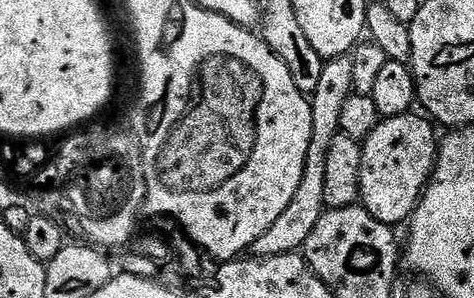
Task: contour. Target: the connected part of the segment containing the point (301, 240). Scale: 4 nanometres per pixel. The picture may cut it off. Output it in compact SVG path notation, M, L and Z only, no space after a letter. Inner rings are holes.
M341 55L335 59L323 62L319 84L310 96L312 109L312 141L309 142L308 157L305 159L304 176L301 177L300 186L296 194L284 209L275 225L261 235L251 247L251 254L257 257L278 256L278 254L294 253L303 248L310 237L310 233L326 210L324 201L325 162L328 148L339 132L341 110L347 97L352 94L352 73L356 70L350 55Z

